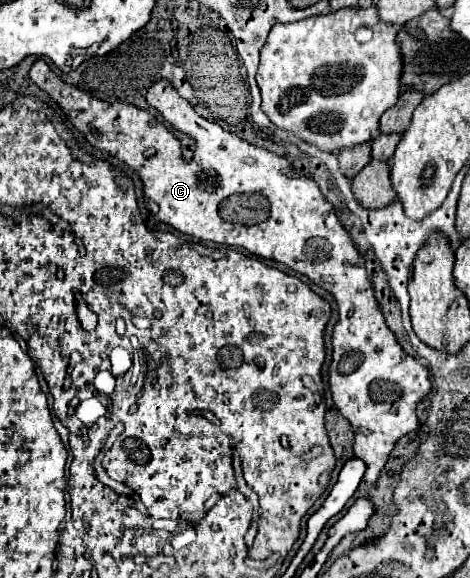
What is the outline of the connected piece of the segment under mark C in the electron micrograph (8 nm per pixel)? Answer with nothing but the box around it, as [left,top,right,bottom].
[29,59,431,485]

